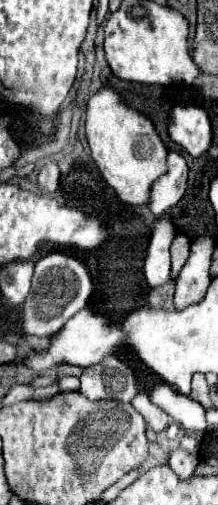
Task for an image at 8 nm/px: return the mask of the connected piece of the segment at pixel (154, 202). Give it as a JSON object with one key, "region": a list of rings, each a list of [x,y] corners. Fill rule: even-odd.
{"region":[[[170,152],[168,154],[168,174],[160,176],[154,182],[150,190],[148,208],[156,216],[162,216],[166,210],[174,208],[186,192],[186,182],[188,182],[188,164],[184,156],[180,152]]]}

